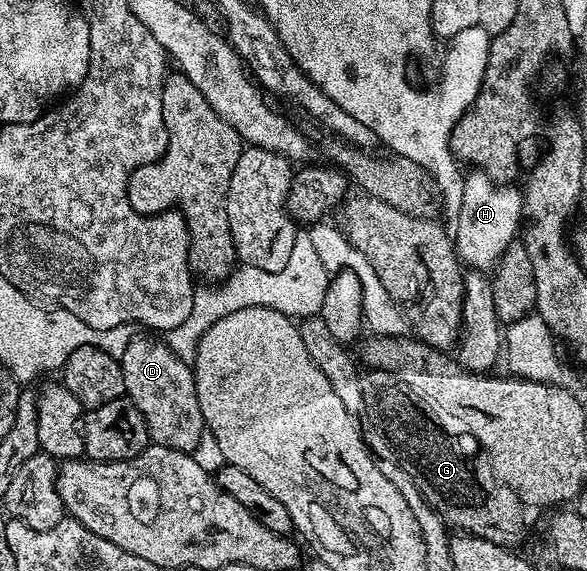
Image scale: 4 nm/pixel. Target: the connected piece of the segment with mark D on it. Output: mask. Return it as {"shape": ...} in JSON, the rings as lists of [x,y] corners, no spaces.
{"shape":[[[134,336],[119,359],[123,371],[125,396],[139,407],[139,415],[147,423],[152,444],[192,453],[207,431],[203,411],[199,411],[199,395],[195,395],[195,379],[190,362],[177,357],[164,340]]]}

